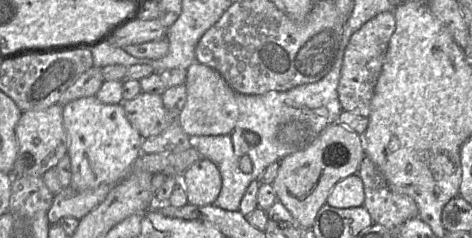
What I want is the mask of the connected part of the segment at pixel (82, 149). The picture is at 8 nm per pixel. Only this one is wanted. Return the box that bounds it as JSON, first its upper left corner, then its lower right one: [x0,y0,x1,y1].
[63,96,143,190]

